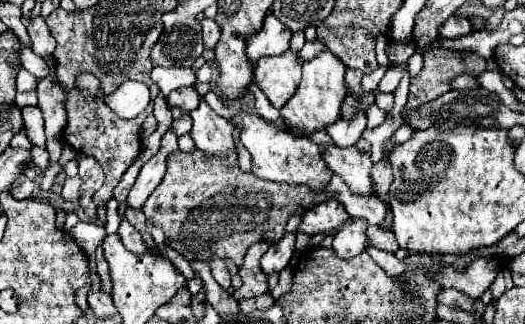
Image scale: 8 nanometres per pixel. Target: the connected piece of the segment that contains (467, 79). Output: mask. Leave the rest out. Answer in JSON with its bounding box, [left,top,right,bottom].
[451,73,479,89]

